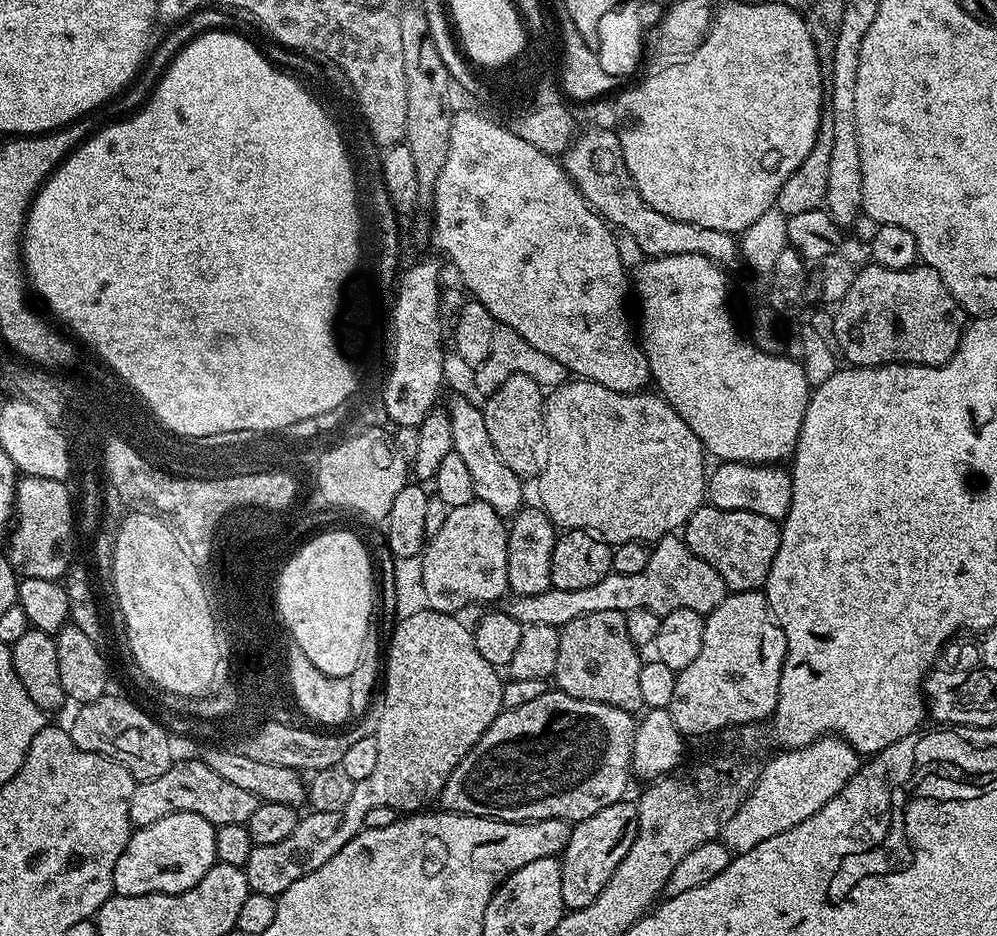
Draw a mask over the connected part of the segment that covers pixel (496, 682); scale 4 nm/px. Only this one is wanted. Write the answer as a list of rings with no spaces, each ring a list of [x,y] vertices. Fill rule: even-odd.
[[[422,610],[410,618],[399,621],[392,632],[392,641],[386,644],[386,667],[382,672],[382,692],[384,688],[384,705],[378,708],[378,730],[375,737],[378,742],[378,762],[368,777],[356,781],[354,794],[350,794],[350,802],[342,806],[342,810],[333,810],[327,814],[309,811],[301,815],[298,826],[282,842],[273,842],[271,846],[261,844],[253,847],[250,858],[243,870],[248,879],[248,887],[252,892],[266,894],[270,897],[280,896],[298,878],[305,874],[314,874],[318,866],[330,862],[350,838],[363,832],[364,819],[370,810],[378,810],[378,806],[386,806],[398,814],[415,814],[427,809],[431,802],[439,801],[442,786],[446,786],[446,778],[462,762],[462,758],[486,734],[486,730],[494,722],[494,718],[504,708],[502,690],[505,681],[500,680],[501,673],[482,654],[478,654],[476,637],[473,629],[468,628],[453,613]]]

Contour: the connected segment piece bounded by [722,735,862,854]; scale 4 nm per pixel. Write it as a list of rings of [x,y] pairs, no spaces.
[[[819,736],[801,748],[789,748],[777,751],[777,756],[767,761],[760,771],[758,782],[750,790],[750,794],[738,806],[738,810],[724,823],[722,843],[733,854],[743,854],[754,850],[766,838],[774,838],[794,826],[798,822],[806,822],[810,814],[818,814],[834,794],[854,778],[854,774],[862,763],[861,753],[855,752],[851,746],[839,736]]]

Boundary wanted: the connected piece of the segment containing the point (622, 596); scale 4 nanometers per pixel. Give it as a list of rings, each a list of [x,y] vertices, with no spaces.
[[[673,534],[655,541],[642,574],[618,574],[611,571],[606,578],[602,578],[602,582],[594,582],[594,586],[586,586],[582,590],[550,587],[542,594],[512,596],[506,611],[519,624],[561,629],[565,624],[574,622],[574,618],[582,618],[582,614],[599,614],[602,610],[627,614],[630,610],[641,608],[659,617],[674,610],[694,610],[707,614],[713,612],[729,592],[722,574],[718,574],[710,562],[698,558],[698,554],[689,550],[686,541],[679,535]]]

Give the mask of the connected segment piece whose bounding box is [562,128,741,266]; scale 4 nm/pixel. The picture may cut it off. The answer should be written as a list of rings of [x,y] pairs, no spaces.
[[[592,128],[589,132],[583,132],[563,153],[564,170],[592,209],[604,217],[613,229],[630,234],[645,257],[700,254],[721,266],[729,266],[741,259],[740,246],[733,233],[671,220],[666,218],[666,214],[658,214],[654,206],[646,206],[642,194],[638,194],[638,186],[634,186],[634,178],[630,178],[630,170],[626,170],[620,138],[613,129],[611,132],[608,128]]]

